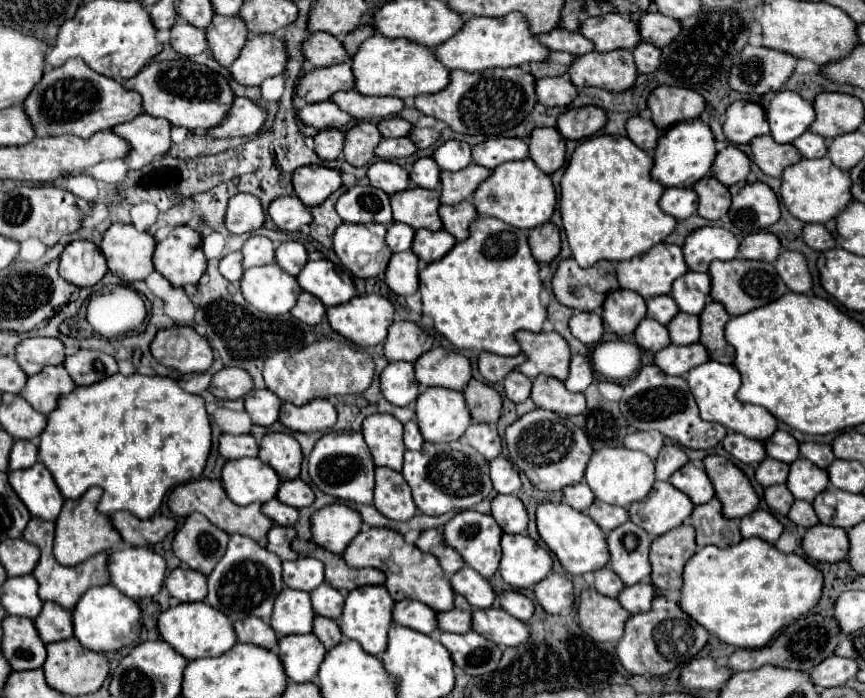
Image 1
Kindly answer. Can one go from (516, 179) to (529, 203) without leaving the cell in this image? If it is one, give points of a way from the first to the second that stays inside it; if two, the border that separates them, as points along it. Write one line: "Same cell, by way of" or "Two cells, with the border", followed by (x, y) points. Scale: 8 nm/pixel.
Same cell, by way of (524, 195)

